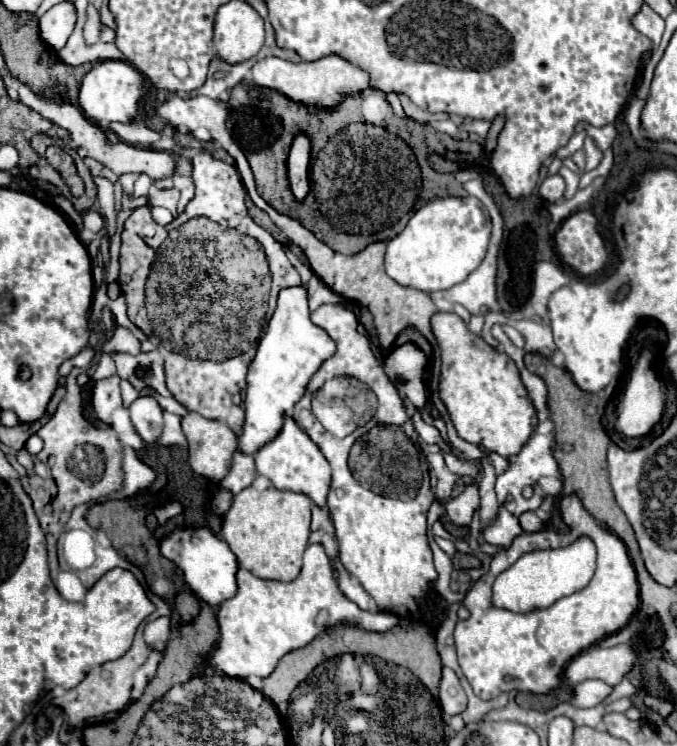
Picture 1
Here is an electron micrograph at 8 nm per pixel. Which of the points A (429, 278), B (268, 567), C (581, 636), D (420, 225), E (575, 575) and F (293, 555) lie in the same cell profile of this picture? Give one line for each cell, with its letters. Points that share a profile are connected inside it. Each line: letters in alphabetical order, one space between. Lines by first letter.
A D
B F
C
E

